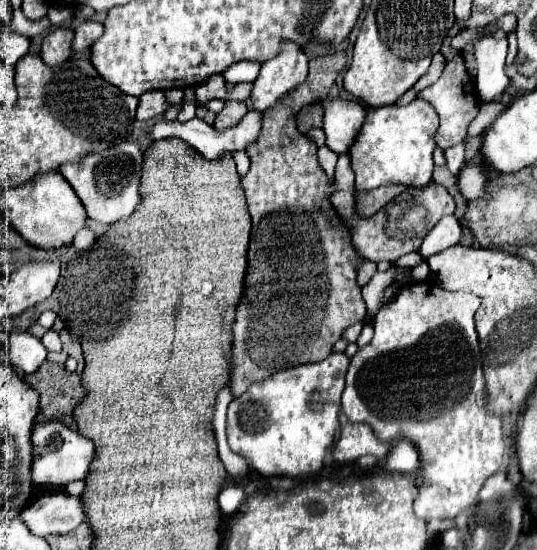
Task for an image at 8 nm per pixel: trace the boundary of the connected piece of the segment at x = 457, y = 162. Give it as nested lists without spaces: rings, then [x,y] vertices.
[[[457,144],[457,146],[451,146],[449,150],[445,150],[447,168],[453,174],[459,174],[459,170],[463,168],[463,154],[465,154],[465,144]]]

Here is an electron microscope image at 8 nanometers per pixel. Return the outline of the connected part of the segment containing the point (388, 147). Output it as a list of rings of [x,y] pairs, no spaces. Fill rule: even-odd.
[[[415,98],[407,106],[369,108],[365,124],[349,148],[351,170],[355,172],[355,190],[365,194],[387,182],[423,188],[431,182],[435,132],[439,126],[437,112],[429,102]]]

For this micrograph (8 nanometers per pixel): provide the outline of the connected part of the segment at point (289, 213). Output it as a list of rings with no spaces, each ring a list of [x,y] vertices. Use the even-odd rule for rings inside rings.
[[[335,50],[325,56],[317,56],[309,60],[309,76],[307,80],[293,88],[291,94],[285,94],[277,106],[271,106],[263,112],[261,122],[261,134],[257,136],[257,142],[247,146],[247,154],[251,158],[249,172],[241,178],[241,186],[247,196],[249,214],[253,220],[249,250],[247,250],[247,274],[243,284],[241,300],[235,308],[235,322],[233,322],[233,356],[231,356],[231,380],[229,388],[233,396],[241,396],[249,384],[263,380],[277,370],[307,364],[307,362],[319,362],[327,358],[333,350],[333,344],[341,338],[341,332],[361,322],[367,314],[361,288],[355,282],[355,270],[361,262],[361,256],[353,250],[349,240],[349,230],[339,222],[339,228],[331,226],[329,220],[319,212],[317,204],[321,196],[329,196],[335,190],[335,184],[331,184],[323,172],[323,168],[317,162],[317,146],[313,140],[309,140],[305,134],[301,134],[295,126],[295,114],[317,100],[321,100],[329,88],[333,86],[337,74],[345,68],[345,52]],[[263,306],[277,306],[271,310],[271,314],[263,314]],[[307,306],[323,306],[321,308],[321,322],[313,330],[313,310],[307,310]],[[281,312],[291,312],[291,316],[283,316]]]

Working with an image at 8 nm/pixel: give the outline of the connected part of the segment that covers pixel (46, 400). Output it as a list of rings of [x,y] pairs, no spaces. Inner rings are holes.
[[[43,362],[37,372],[27,374],[23,380],[39,392],[39,414],[45,420],[59,418],[63,424],[77,430],[73,410],[85,398],[79,374],[67,372],[63,364]]]

